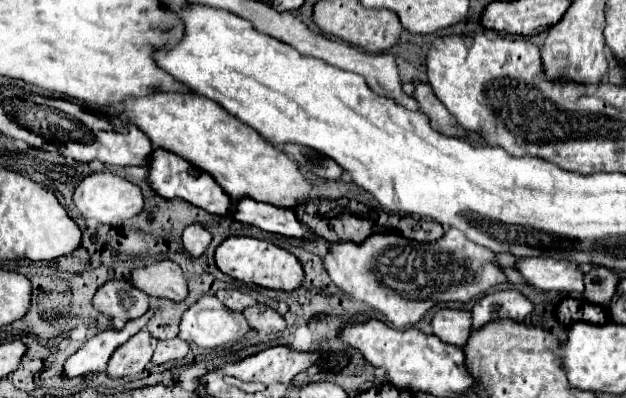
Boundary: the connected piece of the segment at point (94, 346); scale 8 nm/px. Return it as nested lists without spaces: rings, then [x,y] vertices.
[[[148,310],[144,316],[130,320],[122,330],[104,330],[96,336],[92,336],[76,354],[72,354],[64,362],[64,378],[76,378],[90,372],[104,372],[106,364],[112,356],[112,352],[124,344],[130,336],[134,336],[138,330],[146,326],[146,322],[152,318],[152,310]]]

